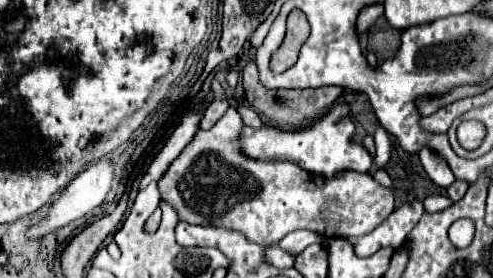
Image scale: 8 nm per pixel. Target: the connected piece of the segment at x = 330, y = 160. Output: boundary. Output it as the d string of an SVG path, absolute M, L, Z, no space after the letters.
M337 101L331 105L327 115L317 119L313 125L305 129L295 131L283 131L271 125L261 125L257 131L253 131L251 141L243 147L243 153L249 155L249 159L263 159L263 161L289 161L297 163L301 169L331 177L341 169L355 169L361 173L367 173L373 165L371 155L363 147L361 141L355 141L355 123L349 115L349 105L345 101Z

